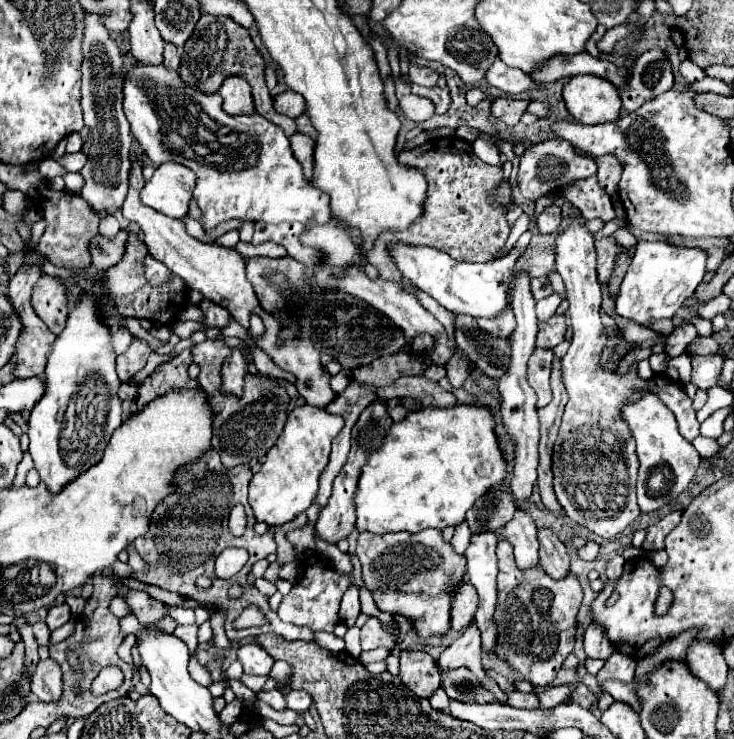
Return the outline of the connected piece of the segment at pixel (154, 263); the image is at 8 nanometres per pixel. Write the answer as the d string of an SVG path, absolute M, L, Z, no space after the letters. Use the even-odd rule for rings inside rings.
M150 253L144 257L144 267L146 267L146 281L154 287L162 287L172 277L170 269L164 267L164 263L154 259Z

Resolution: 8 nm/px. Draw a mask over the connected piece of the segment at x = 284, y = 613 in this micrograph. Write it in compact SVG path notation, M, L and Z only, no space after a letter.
M306 563L302 577L294 583L292 591L284 595L282 605L278 609L278 617L292 625L306 625L312 631L328 631L332 633L338 623L338 611L340 601L346 589L350 587L350 577L346 573L340 573L338 569L322 563Z

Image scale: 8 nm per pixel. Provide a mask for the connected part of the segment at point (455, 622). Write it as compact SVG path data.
M464 579L458 589L452 593L452 609L450 609L450 627L454 631L462 631L476 613L476 605L478 605L478 593L476 589Z

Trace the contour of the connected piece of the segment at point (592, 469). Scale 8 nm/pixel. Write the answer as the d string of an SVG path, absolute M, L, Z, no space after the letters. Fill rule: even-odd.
M572 221L556 243L556 271L564 279L568 291L568 317L574 337L568 353L562 357L562 375L568 391L568 403L558 439L554 443L554 491L558 503L574 523L588 527L600 537L612 539L640 517L640 507L636 501L636 445L628 433L628 427L618 415L618 409L630 395L630 389L652 389L676 415L678 429L688 441L698 437L700 423L696 421L696 411L684 393L684 387L672 381L668 375L656 373L648 381L636 381L636 377L632 377L636 367L632 367L626 377L616 377L614 371L600 363L600 355L606 345L606 333L600 321L602 295L596 275L596 249L592 235L580 221Z

